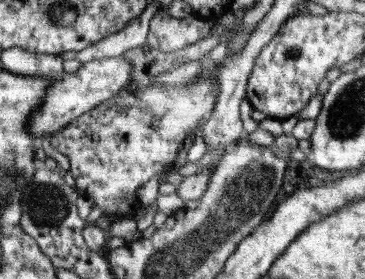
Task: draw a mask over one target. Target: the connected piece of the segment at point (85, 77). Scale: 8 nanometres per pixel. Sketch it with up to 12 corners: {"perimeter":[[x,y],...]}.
{"perimeter":[[123,58],[86,62],[28,117],[38,143],[129,84]]}

